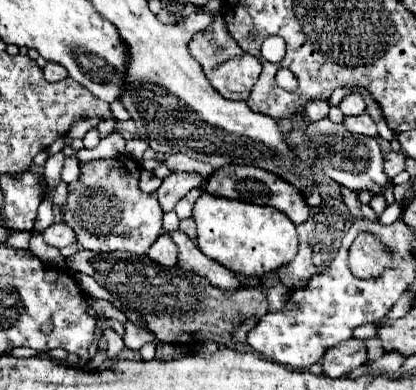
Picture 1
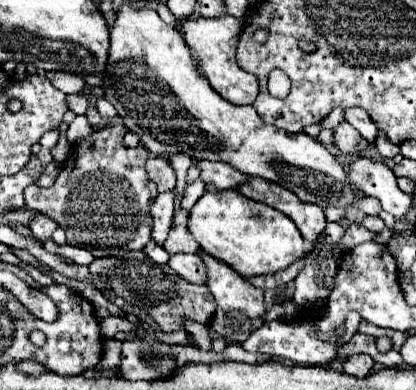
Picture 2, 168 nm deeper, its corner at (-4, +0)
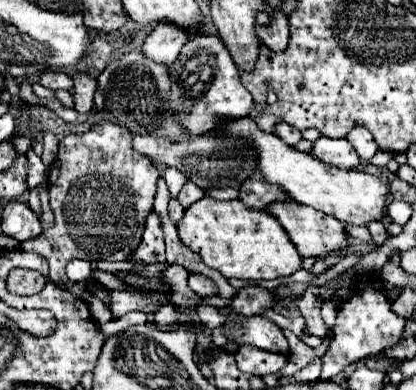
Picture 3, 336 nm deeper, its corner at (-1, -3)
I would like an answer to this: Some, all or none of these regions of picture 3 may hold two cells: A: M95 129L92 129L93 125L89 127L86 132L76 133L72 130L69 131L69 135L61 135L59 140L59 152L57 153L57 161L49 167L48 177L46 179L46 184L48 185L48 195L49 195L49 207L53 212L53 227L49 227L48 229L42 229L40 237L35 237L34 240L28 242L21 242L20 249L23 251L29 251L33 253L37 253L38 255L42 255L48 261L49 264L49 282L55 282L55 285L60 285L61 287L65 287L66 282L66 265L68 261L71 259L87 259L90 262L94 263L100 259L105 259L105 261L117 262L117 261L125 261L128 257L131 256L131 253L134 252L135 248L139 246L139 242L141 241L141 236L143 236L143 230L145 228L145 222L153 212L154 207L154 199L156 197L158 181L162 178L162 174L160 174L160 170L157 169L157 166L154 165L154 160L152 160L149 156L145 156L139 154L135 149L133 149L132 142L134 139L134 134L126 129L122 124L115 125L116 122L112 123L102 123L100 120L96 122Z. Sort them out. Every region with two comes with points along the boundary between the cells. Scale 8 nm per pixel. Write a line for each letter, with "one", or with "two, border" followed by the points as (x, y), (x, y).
A: one

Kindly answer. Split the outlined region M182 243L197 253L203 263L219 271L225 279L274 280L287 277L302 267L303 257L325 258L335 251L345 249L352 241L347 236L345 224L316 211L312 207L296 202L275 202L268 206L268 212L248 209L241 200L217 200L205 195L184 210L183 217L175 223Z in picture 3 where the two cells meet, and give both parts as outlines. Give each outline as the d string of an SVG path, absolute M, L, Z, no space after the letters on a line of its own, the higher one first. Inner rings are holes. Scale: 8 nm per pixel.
M205 195L203 199L187 207L184 210L183 217L175 224L182 243L190 251L197 253L207 267L219 271L225 279L235 277L248 280L274 280L278 277L287 277L299 271L302 267L301 254L297 252L297 248L277 221L277 218L268 214L268 212L248 209L241 200L218 201L209 195Z
M275 202L268 206L268 214L277 218L297 248L297 252L301 254L301 258L325 258L335 251L345 249L352 242L347 236L345 224L307 205L296 202Z

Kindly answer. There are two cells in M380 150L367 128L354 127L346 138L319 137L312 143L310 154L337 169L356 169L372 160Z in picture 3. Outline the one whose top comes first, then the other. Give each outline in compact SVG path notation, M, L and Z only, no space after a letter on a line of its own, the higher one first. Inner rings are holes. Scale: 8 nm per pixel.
M354 127L347 133L346 138L347 142L351 143L355 149L357 156L360 157L361 164L366 163L367 160L372 160L375 153L378 153L380 150L367 128Z
M319 137L311 147L311 155L323 163L337 167L337 169L356 169L361 167L360 157L357 156L347 138L333 139Z

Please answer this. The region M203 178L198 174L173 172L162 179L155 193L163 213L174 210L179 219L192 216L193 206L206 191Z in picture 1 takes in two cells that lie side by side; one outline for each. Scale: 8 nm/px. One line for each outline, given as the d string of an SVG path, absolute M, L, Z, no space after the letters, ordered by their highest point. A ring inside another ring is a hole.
M173 172L162 179L161 186L155 193L163 213L170 212L176 203L195 187L204 187L203 178L198 174Z
M195 187L176 203L174 211L178 214L179 219L188 219L192 216L194 204L205 191L206 188L204 187Z

